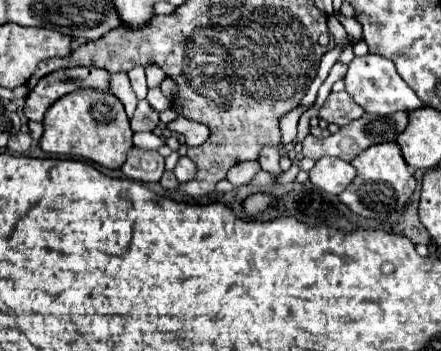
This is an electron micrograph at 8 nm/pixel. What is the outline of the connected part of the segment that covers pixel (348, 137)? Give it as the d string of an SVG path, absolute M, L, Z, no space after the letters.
M394 112L390 116L370 116L364 114L358 120L352 120L350 124L346 124L344 128L340 128L336 134L328 136L328 138L316 138L316 136L306 136L302 142L302 154L306 158L312 160L320 160L322 156L338 156L346 162L352 162L362 150L366 150L372 144L380 144L380 142L392 142L398 138L400 132L404 132L408 126L408 112Z

